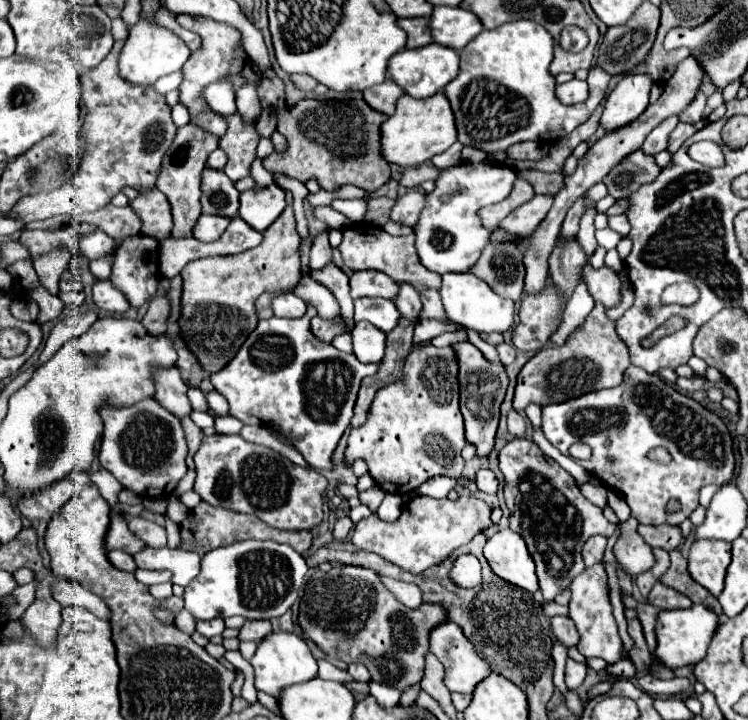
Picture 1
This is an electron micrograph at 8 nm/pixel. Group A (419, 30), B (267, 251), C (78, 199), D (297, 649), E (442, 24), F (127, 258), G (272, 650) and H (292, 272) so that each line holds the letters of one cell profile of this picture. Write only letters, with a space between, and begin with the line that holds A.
A
B H
C
D G
E
F

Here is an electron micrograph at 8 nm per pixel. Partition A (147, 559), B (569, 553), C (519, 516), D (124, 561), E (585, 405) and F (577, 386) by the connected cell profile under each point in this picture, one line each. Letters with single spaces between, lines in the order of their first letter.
A
B C
D
E
F

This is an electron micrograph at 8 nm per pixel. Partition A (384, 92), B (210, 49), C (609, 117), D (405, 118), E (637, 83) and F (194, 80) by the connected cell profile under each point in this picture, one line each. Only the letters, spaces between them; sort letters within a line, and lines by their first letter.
A
B F
C E
D

